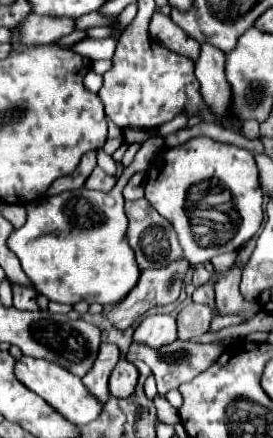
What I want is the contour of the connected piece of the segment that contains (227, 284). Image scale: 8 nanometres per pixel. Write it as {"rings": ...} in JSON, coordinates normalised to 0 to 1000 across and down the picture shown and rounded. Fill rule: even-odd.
{"rings":[[[846,605],[832,619],[802,623],[802,632],[780,651],[795,705],[817,719],[875,715],[897,724],[927,724],[941,710],[941,696],[890,683],[890,674],[875,669],[875,642],[883,642],[883,614],[868,605]]]}

